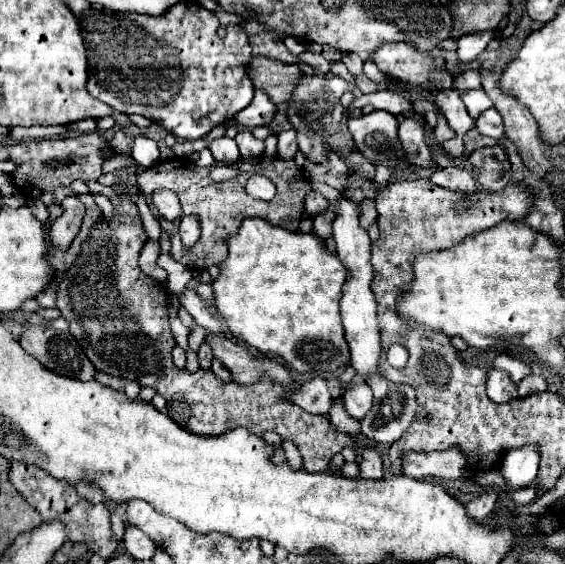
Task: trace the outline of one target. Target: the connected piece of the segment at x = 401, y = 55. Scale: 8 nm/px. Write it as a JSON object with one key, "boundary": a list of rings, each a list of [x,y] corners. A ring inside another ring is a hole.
{"boundary":[[[383,44],[375,54],[373,54],[375,64],[391,76],[393,80],[401,80],[405,84],[415,84],[415,86],[425,86],[429,84],[427,70],[433,66],[429,58],[423,58],[421,52],[413,50],[409,44]]]}

